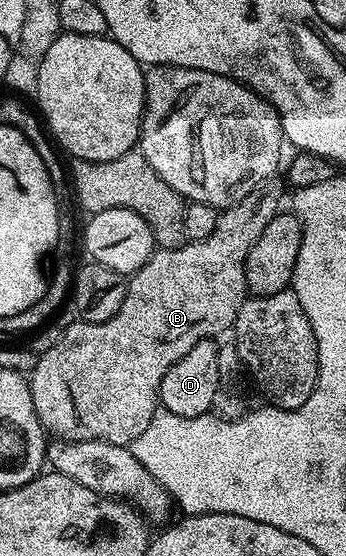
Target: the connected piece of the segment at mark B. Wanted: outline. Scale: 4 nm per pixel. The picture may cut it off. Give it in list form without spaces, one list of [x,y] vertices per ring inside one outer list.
[[[269,183],[264,188],[258,187],[254,189],[238,205],[232,205],[230,209],[224,210],[218,216],[215,231],[211,231],[211,235],[207,235],[207,239],[189,241],[184,245],[180,245],[177,249],[158,248],[154,252],[152,259],[140,271],[128,278],[127,284],[129,290],[123,299],[123,307],[119,307],[117,314],[103,323],[74,320],[72,322],[73,325],[66,327],[65,334],[46,353],[42,357],[38,356],[36,358],[31,370],[31,376],[28,378],[28,383],[29,390],[33,396],[33,402],[35,403],[37,417],[41,420],[41,424],[45,426],[46,430],[53,432],[54,429],[57,432],[56,436],[58,438],[70,441],[106,441],[112,445],[123,445],[126,447],[132,446],[133,441],[139,439],[139,435],[143,435],[143,431],[147,431],[147,423],[151,423],[151,419],[156,415],[159,408],[163,375],[167,375],[167,371],[171,366],[179,363],[200,341],[220,338],[220,333],[225,333],[228,329],[230,332],[234,328],[241,305],[245,302],[247,296],[247,286],[245,283],[247,255],[251,251],[251,247],[255,247],[255,239],[259,239],[259,235],[263,235],[263,231],[267,228],[267,223],[271,223],[273,216],[279,212],[277,196],[280,195],[281,189],[279,186],[273,184]]]

